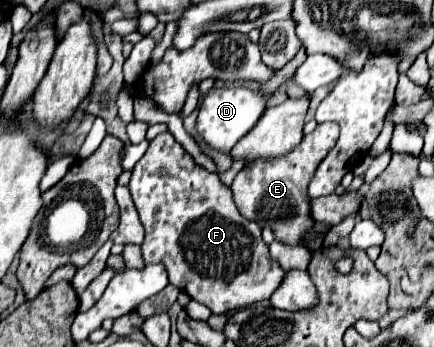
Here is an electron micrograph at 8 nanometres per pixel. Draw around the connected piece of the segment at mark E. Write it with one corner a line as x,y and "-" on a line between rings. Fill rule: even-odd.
323,122
301,140
297,150
289,152
285,158
277,158
277,162
257,162
257,166
241,170
231,184
233,200
239,212
259,226
273,228
275,240
287,246
305,246
307,240
313,240
313,228
317,222
311,216
311,198
307,194
307,188
315,176
317,166
337,144
337,138
339,126
335,122

